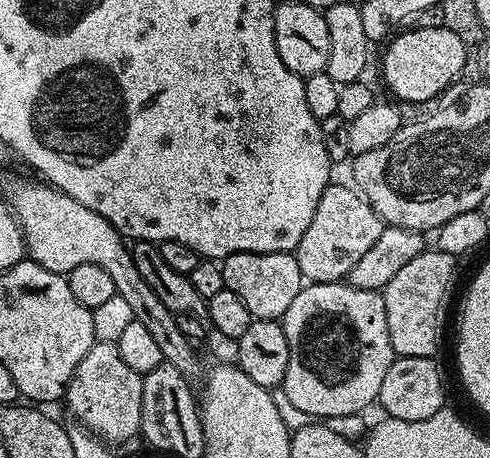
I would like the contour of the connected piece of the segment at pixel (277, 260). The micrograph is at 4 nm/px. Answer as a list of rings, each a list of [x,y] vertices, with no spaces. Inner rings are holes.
[[[233,253],[228,259],[222,260],[223,285],[237,297],[245,309],[249,309],[252,319],[282,320],[285,309],[293,305],[297,293],[305,285],[301,269],[297,265],[294,254],[281,253]]]

